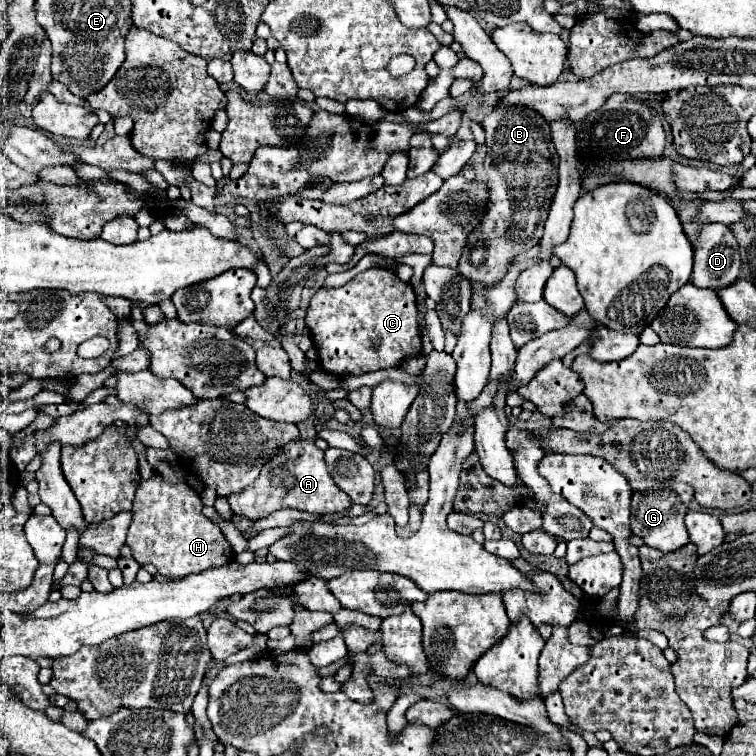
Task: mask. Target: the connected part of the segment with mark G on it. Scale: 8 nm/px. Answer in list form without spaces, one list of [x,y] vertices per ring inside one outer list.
[[[660,482],[650,490],[636,490],[632,496],[632,514],[630,514],[630,530],[634,536],[640,536],[642,542],[660,552],[674,552],[680,546],[688,544],[688,532],[684,528],[684,516],[688,512],[688,504],[694,498],[694,492],[684,482]]]

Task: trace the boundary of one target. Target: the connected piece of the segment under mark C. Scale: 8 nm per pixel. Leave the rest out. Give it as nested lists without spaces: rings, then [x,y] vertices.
[[[370,268],[340,288],[320,288],[310,300],[306,314],[306,328],[310,330],[314,348],[318,352],[318,366],[322,372],[338,378],[358,376],[382,368],[400,366],[406,358],[422,354],[422,334],[418,328],[418,308],[414,288],[402,282],[390,268]]]

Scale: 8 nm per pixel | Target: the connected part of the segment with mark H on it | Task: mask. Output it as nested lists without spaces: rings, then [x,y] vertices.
[[[162,476],[142,480],[136,490],[132,512],[134,518],[128,528],[126,544],[132,548],[134,560],[140,566],[154,564],[162,576],[176,580],[214,566],[220,568],[232,560],[230,544],[226,558],[226,538],[222,530],[202,514],[202,500],[198,492],[188,488],[184,482],[168,484]]]

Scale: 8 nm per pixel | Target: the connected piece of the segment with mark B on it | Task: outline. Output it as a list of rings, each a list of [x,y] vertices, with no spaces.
[[[498,108],[482,120],[482,128],[486,132],[488,146],[484,172],[486,184],[490,186],[490,202],[480,228],[476,228],[476,232],[472,232],[468,238],[468,248],[464,248],[464,256],[460,258],[460,272],[472,282],[494,286],[508,272],[510,262],[514,258],[526,256],[526,252],[538,246],[542,238],[544,222],[558,184],[558,156],[550,138],[550,122],[546,122],[542,116],[536,116],[536,112],[530,108]]]

